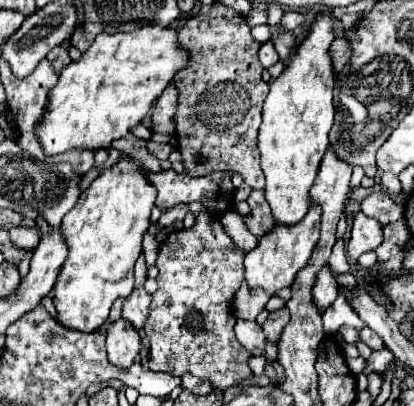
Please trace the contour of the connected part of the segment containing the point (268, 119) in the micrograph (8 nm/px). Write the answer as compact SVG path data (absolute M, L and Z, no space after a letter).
M318 17L286 69L276 81L270 81L270 93L262 107L258 149L262 153L262 171L266 175L264 193L272 215L280 225L296 225L308 213L310 189L328 147L328 133L336 115L332 105L334 71L328 57L332 39L332 21L328 17Z

